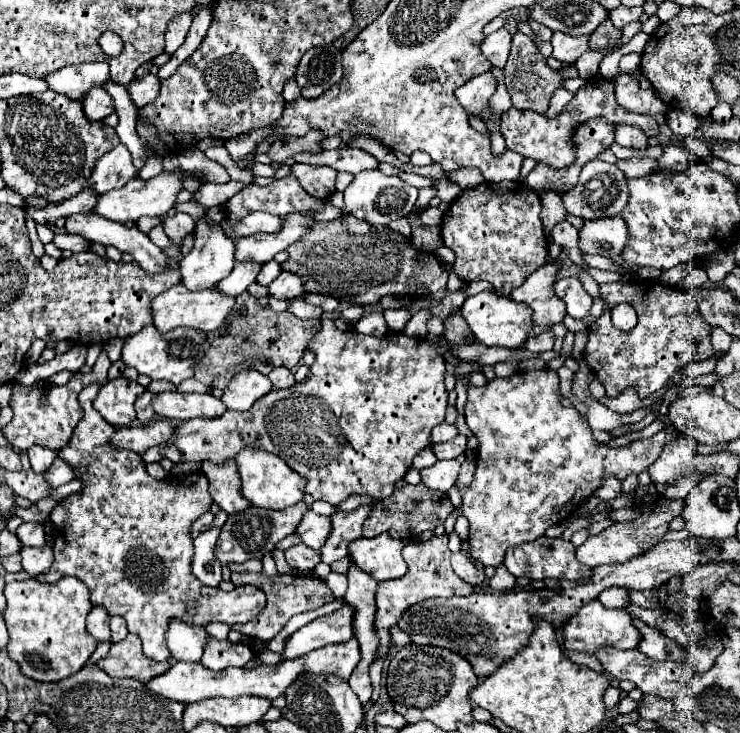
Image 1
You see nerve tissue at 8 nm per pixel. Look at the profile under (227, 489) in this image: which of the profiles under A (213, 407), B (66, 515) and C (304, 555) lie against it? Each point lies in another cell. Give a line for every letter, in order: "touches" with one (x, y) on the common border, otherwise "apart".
A: apart
B: touches (208, 485)
C: apart

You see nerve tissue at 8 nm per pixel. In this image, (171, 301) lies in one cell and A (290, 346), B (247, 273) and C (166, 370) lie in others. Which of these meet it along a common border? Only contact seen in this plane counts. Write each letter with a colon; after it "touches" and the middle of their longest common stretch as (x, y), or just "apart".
A: touches (226, 318)
B: touches (224, 292)
C: touches (178, 327)

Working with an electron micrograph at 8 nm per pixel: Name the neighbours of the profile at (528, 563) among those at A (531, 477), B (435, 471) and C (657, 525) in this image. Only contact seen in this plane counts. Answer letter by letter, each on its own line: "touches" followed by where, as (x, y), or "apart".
A: touches (520, 544)
B: apart
C: touches (579, 561)

